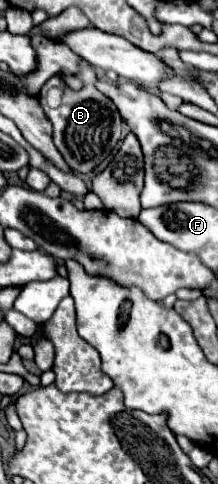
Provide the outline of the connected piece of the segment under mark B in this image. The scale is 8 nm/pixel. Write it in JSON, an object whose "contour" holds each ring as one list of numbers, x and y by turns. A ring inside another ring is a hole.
{"contour":[[81,59,79,73,75,77,83,81,81,89,71,89,61,75,55,75,45,81,37,99,47,119,53,123,53,141,63,159,67,161,67,165,75,173,91,173,103,159,111,155,113,147,121,139,123,119,119,117,115,103,107,95,99,93,99,89,95,89,97,75,91,63]]}

